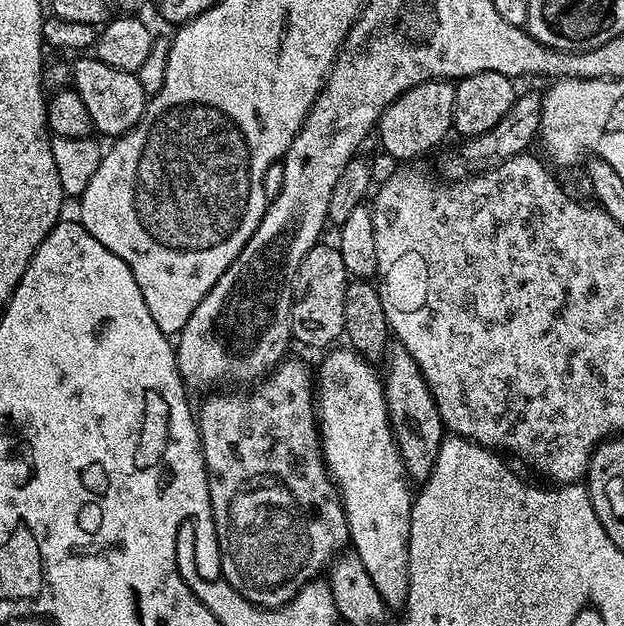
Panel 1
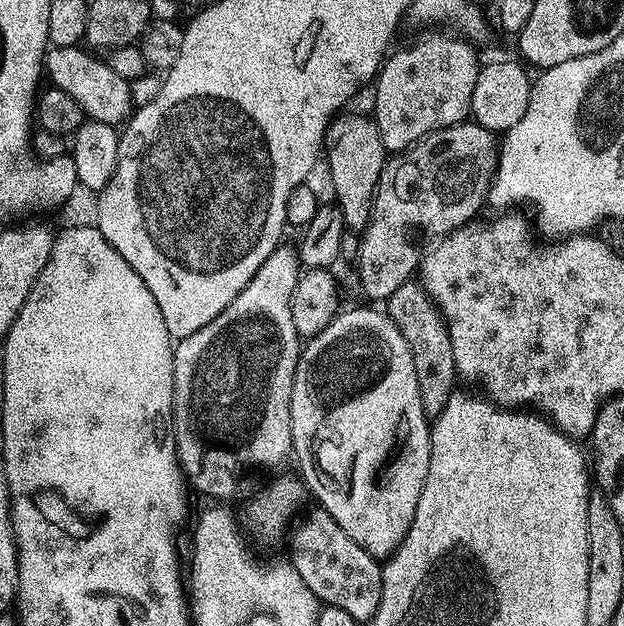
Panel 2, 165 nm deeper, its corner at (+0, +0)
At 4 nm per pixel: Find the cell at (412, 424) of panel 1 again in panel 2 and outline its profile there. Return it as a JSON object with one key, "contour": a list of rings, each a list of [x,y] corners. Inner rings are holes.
{"contour":[[[416,282],[398,286],[398,290],[394,290],[394,294],[388,296],[386,315],[402,334],[412,355],[414,374],[417,378],[418,394],[422,400],[424,415],[428,418],[435,418],[446,406],[448,397],[453,395],[454,388],[452,386],[458,382],[454,358],[450,350],[447,325],[440,313],[437,312],[435,304],[429,299],[428,293]]]}

